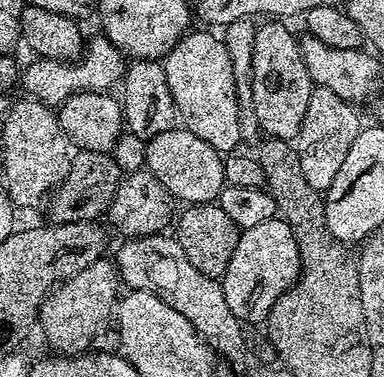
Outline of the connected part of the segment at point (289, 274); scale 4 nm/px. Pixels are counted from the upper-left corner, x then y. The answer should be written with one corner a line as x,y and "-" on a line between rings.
274,218
262,222
260,226
251,226
244,229
239,238
239,246
235,246
235,254
231,254
231,262
227,262
227,270
220,277
223,298
227,298
227,306
235,318
242,322
264,321
270,310
279,302
279,298
295,283
301,275
301,259
299,258
299,246
295,242
295,234
291,234
291,226
280,218

